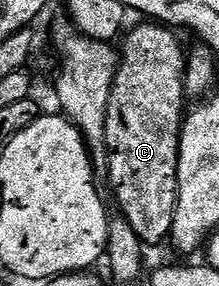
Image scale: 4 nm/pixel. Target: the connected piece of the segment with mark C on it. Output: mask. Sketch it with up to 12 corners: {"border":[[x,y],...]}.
{"border":[[144,21],[118,51],[106,174],[145,245],[178,201],[186,47]]}

